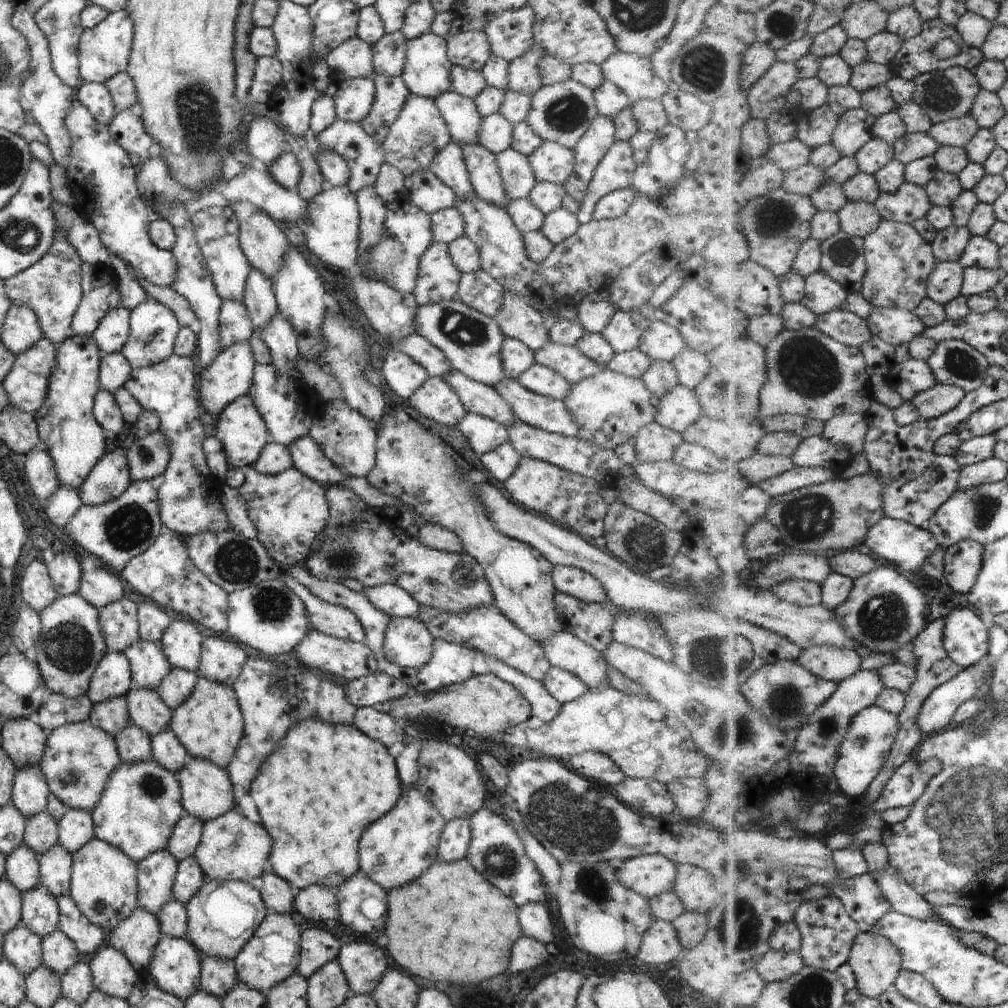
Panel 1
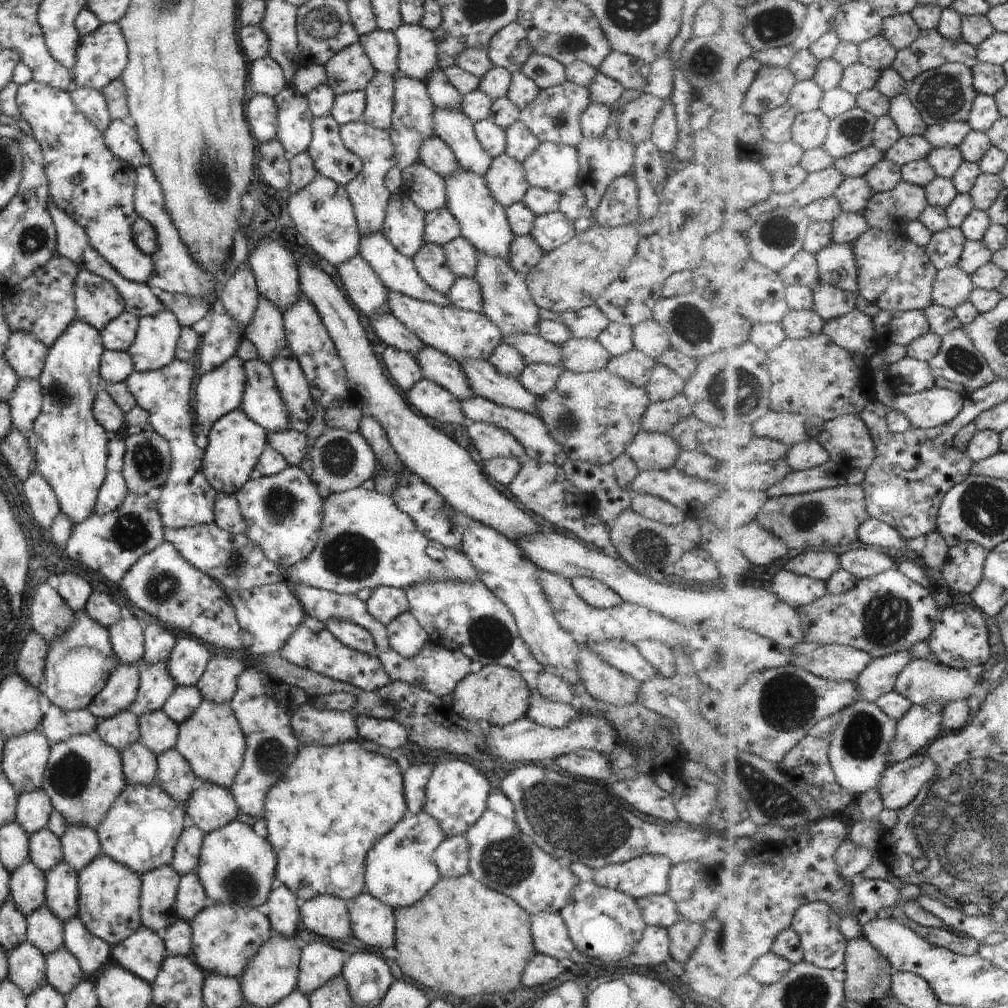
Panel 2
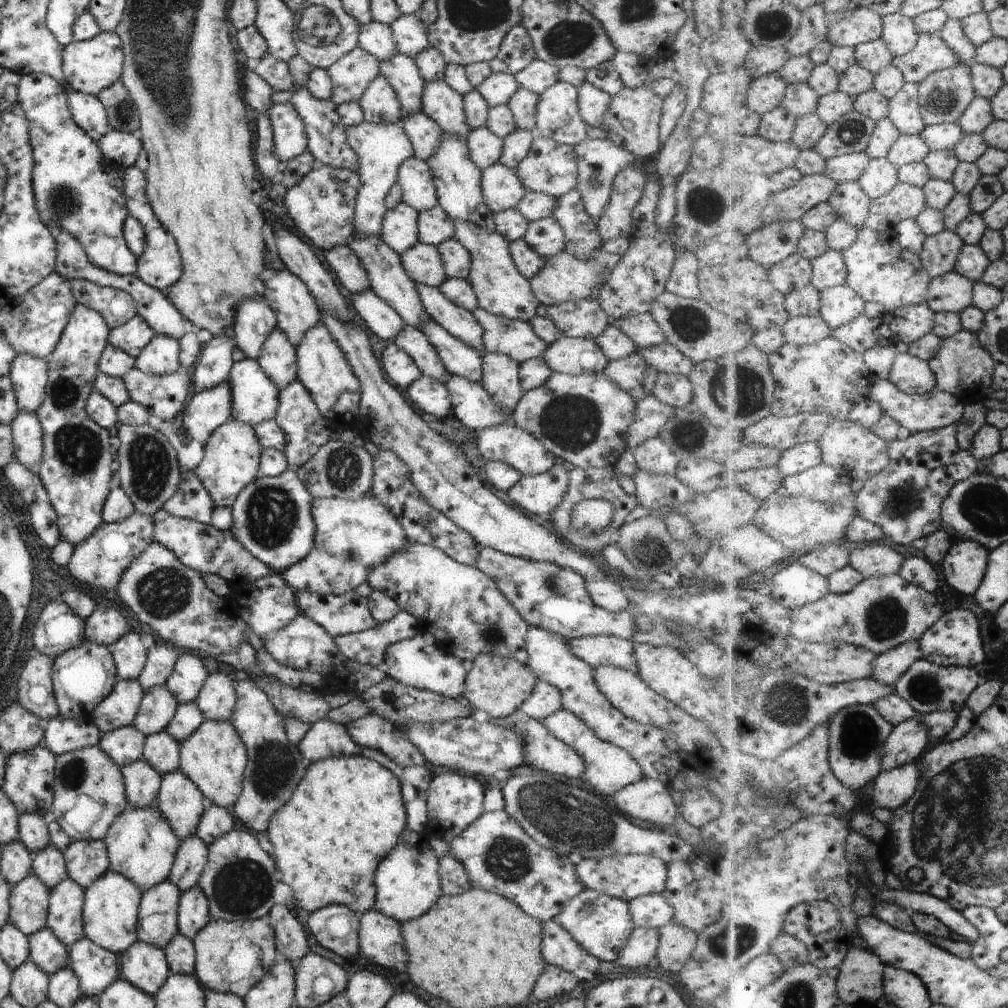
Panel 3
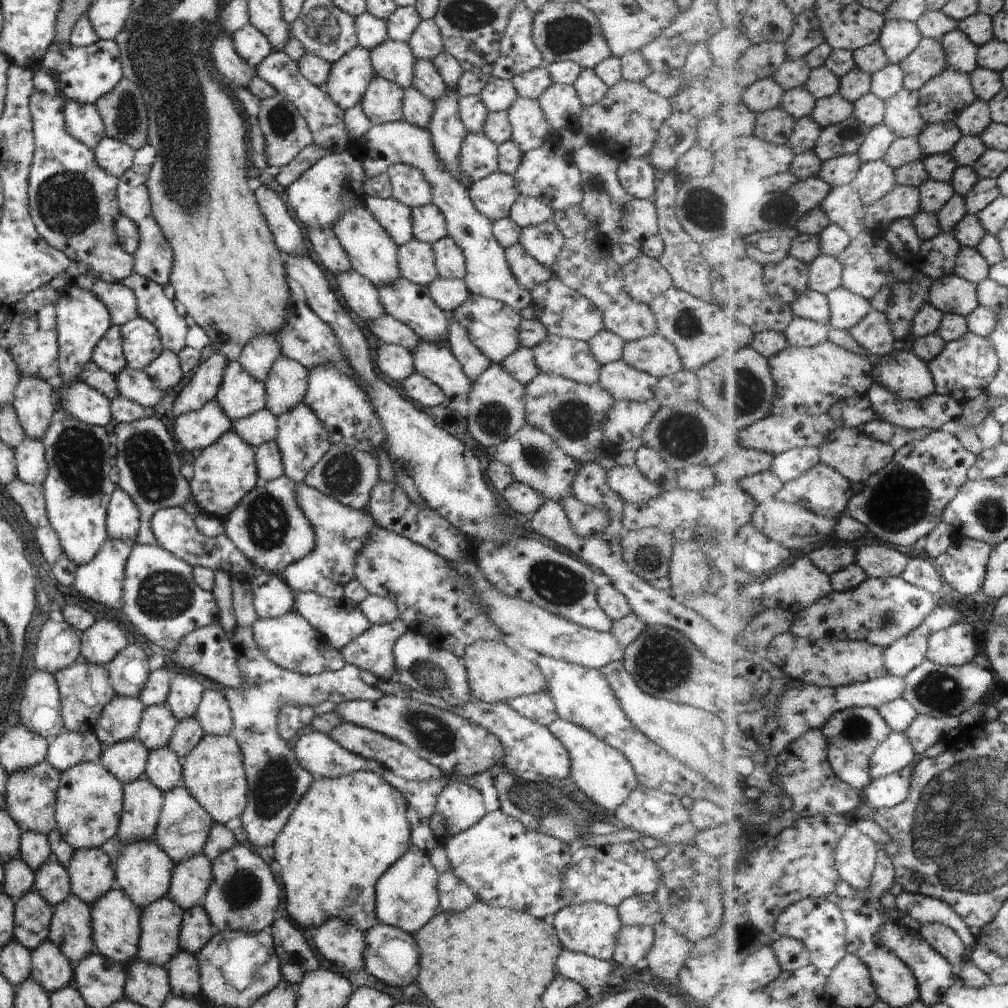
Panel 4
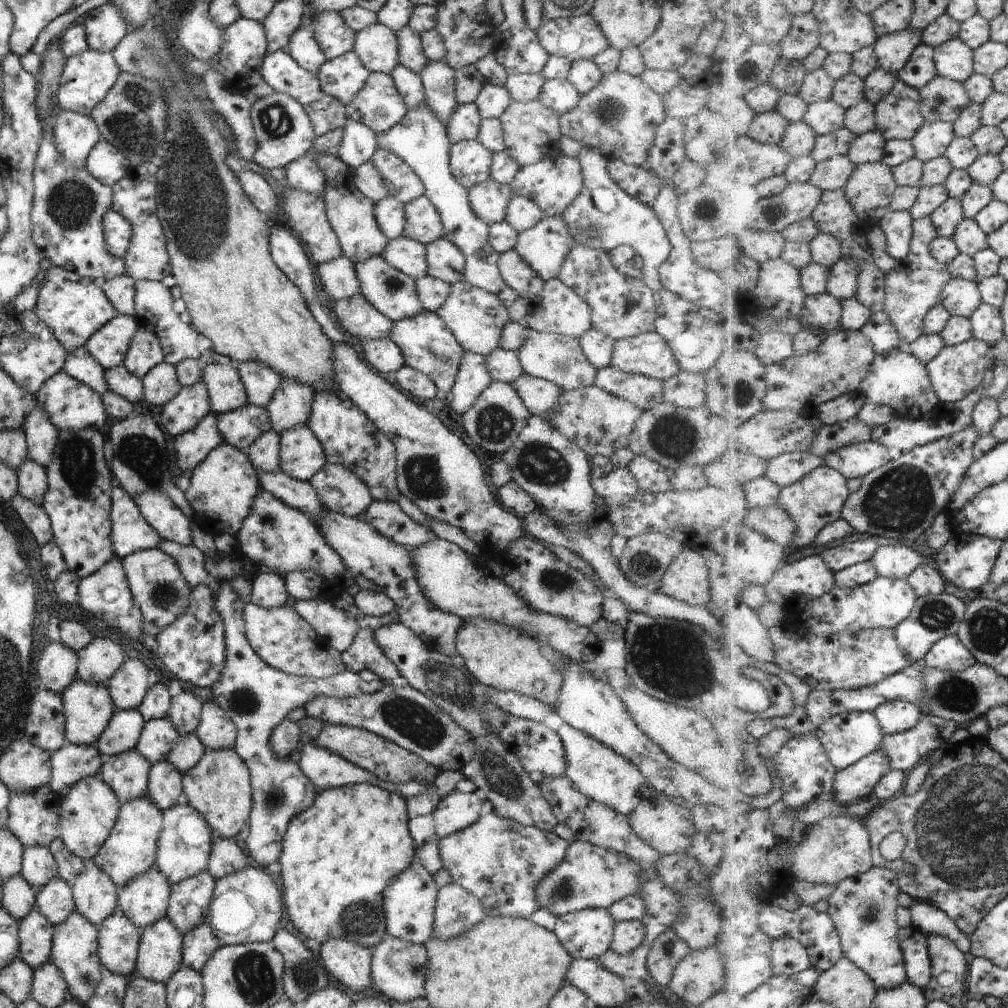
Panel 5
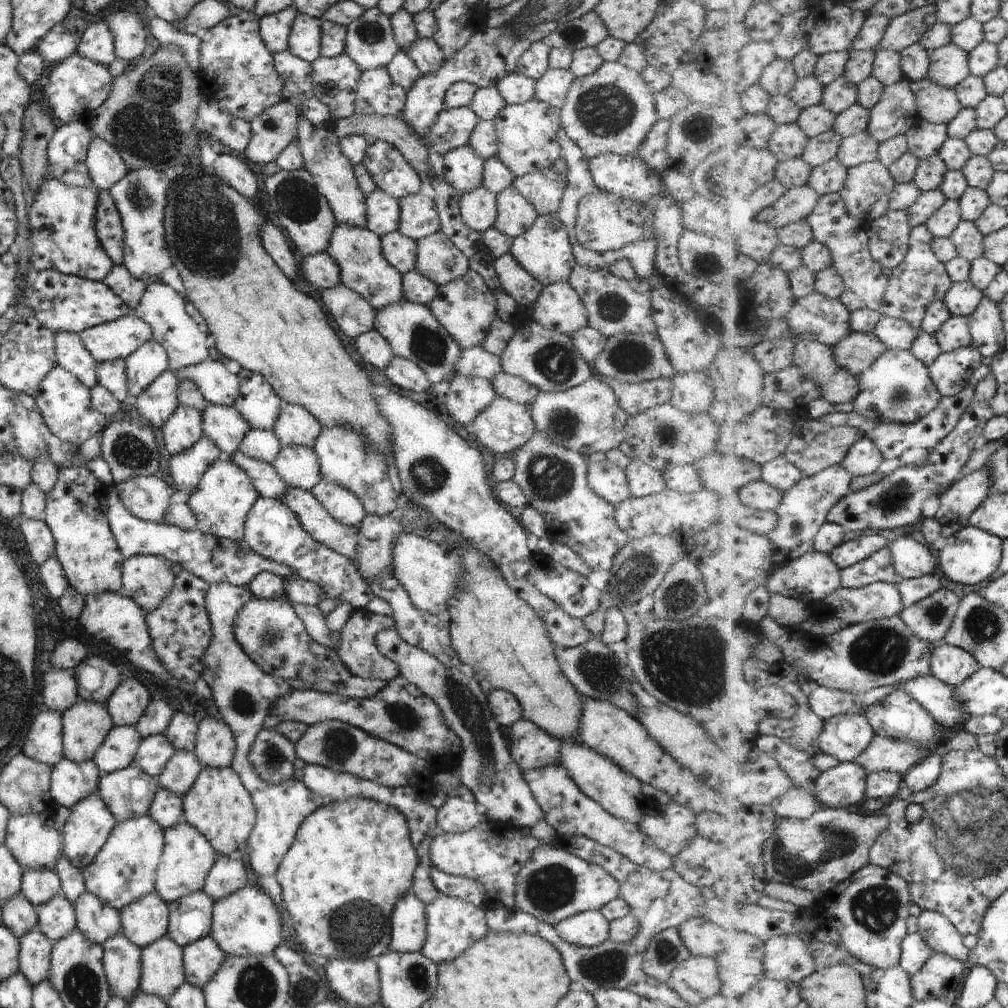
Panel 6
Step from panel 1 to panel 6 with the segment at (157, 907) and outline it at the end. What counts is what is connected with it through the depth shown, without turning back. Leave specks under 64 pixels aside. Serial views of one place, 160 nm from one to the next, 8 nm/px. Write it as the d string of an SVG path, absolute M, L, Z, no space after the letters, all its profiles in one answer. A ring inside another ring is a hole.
M166 935L140 949L139 966L138 991L144 994L165 1000L184 982L182 948Z

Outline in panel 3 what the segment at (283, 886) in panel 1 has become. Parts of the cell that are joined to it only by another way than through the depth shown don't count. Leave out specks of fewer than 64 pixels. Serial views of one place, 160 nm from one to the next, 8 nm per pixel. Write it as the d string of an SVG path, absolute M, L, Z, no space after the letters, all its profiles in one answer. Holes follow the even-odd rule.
M279 899L265 916L274 934L274 945L279 956L291 964L310 952L307 938L297 918L280 904Z

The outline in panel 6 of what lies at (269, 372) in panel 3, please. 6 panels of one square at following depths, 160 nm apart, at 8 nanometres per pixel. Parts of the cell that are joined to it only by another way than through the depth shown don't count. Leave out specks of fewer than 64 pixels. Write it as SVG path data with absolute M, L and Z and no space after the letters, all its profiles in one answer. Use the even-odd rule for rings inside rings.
M284 403L279 408L279 414L273 424L273 433L281 447L283 446L307 446L313 447L313 440L321 432L321 424L305 412L305 408L297 404Z

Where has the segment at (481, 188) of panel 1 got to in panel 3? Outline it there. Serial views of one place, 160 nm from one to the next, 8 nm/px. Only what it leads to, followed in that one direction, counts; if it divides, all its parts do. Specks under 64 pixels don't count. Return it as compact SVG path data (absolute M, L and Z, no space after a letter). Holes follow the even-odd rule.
M425 81L420 110L434 120L442 131L466 137L470 129L462 111L462 96L451 90L443 81Z

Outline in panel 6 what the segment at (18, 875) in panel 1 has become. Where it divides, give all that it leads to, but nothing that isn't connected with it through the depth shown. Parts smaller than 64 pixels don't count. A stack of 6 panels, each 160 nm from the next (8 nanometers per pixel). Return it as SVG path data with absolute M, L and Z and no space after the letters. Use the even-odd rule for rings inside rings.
M37 924L18 940L18 972L27 978L31 987L48 980L52 944L39 932Z

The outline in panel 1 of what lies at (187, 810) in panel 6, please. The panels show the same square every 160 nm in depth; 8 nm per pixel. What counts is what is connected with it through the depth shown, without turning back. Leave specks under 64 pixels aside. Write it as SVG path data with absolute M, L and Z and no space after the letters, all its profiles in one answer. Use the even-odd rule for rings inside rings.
M197 675L191 694L183 701L183 704L172 710L171 714L168 728L187 754L199 760L208 760L220 769L228 765L242 735L242 716L232 687L211 682Z

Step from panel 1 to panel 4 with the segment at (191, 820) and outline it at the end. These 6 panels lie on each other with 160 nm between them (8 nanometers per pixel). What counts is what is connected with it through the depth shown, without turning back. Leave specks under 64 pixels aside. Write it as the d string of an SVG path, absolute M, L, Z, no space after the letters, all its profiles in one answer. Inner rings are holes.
M202 853L179 861L173 867L166 896L173 901L182 910L182 912L194 907L195 905L199 905L199 899L209 888L212 879L211 875L210 862Z

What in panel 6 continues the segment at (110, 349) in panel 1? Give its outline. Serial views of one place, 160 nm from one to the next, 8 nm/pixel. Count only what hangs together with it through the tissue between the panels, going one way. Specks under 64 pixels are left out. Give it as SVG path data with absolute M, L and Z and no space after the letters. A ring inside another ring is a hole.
M149 339L124 358L124 373L129 396L137 400L141 391L168 370L165 351Z

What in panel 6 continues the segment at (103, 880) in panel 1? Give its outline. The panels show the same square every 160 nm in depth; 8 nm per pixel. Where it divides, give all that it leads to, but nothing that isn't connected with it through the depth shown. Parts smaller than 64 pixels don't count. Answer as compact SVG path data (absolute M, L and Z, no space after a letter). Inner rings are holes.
M121 934L113 935L100 944L102 950L102 970L112 996L119 996L125 1003L138 991L140 974L140 948L131 944L127 937Z

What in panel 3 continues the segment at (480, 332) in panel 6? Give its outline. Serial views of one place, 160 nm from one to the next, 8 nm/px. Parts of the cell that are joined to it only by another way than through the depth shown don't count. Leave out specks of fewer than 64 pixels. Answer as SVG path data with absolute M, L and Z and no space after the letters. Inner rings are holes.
M478 306L470 313L481 327L482 343L487 353L508 356L511 360L519 364L527 359L540 358L547 346L542 340L539 340L538 336L533 334L533 331L525 321L492 315Z

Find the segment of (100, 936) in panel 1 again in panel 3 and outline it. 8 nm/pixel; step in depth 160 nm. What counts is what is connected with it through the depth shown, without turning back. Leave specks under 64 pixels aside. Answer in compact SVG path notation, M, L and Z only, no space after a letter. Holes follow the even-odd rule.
M84 936L68 950L67 967L76 976L81 996L95 1000L118 978L118 955L95 946Z

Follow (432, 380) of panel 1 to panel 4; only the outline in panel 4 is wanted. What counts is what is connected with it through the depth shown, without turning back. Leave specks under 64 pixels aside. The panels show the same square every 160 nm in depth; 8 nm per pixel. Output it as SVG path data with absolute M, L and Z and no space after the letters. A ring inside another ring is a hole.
M415 371L405 380L402 380L399 386L401 386L403 395L409 396L413 402L419 402L425 408L431 408L431 406L437 406L437 404L445 407L450 401L441 392L440 387Z

